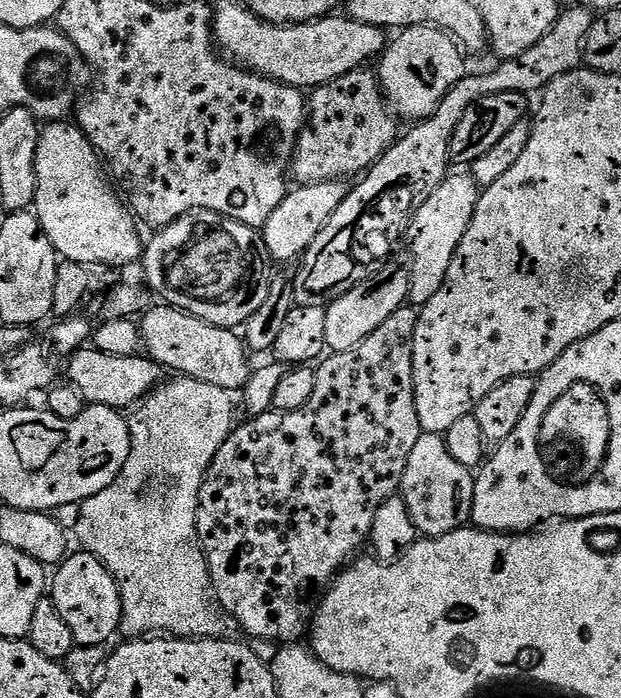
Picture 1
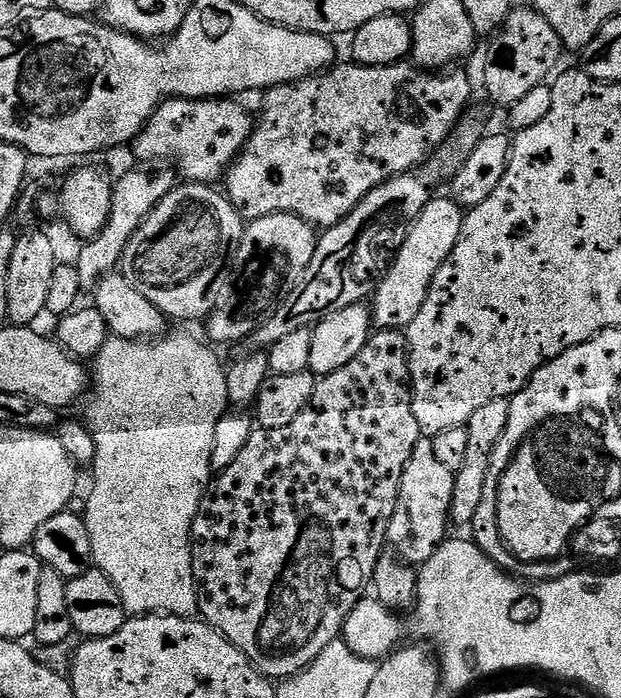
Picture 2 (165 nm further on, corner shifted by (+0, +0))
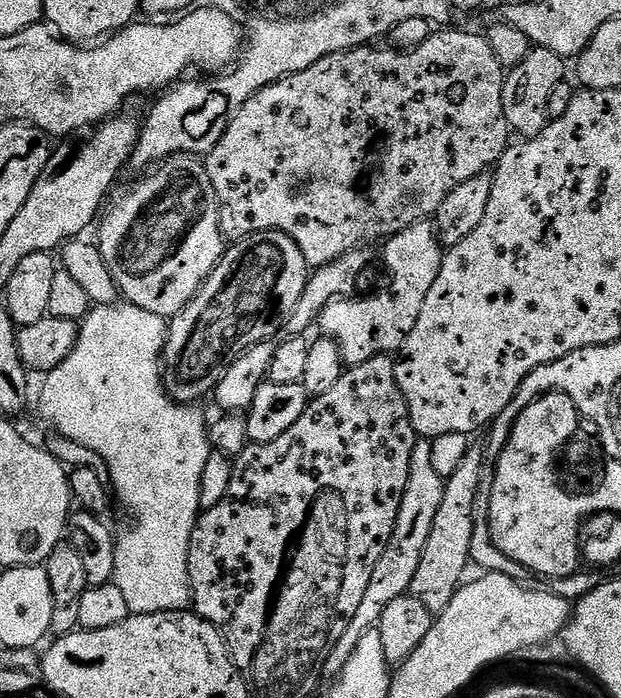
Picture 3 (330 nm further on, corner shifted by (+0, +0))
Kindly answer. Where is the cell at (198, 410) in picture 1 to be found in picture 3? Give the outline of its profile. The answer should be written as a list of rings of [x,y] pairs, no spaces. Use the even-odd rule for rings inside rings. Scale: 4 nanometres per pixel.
[[[117,302],[115,304],[101,304],[93,307],[88,315],[84,317],[80,324],[80,337],[76,343],[76,349],[70,354],[70,358],[66,358],[66,362],[62,362],[62,366],[58,366],[50,373],[43,377],[44,385],[40,388],[40,412],[53,425],[51,426],[55,431],[61,432],[66,438],[74,438],[74,442],[82,442],[82,446],[90,446],[90,450],[94,450],[94,454],[102,454],[102,458],[106,462],[106,466],[112,475],[111,487],[114,489],[114,496],[121,500],[128,508],[133,508],[136,511],[136,517],[132,520],[132,525],[125,530],[124,533],[119,533],[116,549],[114,550],[114,574],[112,575],[112,583],[118,586],[118,590],[122,590],[123,596],[126,598],[126,606],[129,613],[134,616],[145,616],[146,614],[158,614],[159,612],[183,612],[192,603],[192,587],[188,581],[188,555],[190,554],[190,538],[194,534],[194,526],[196,525],[196,517],[200,515],[202,509],[200,506],[200,495],[202,494],[202,470],[206,470],[206,458],[210,458],[210,454],[214,451],[211,444],[208,443],[208,424],[204,416],[199,412],[199,407],[191,404],[178,404],[171,396],[164,390],[164,381],[162,379],[162,353],[164,351],[164,342],[168,339],[169,321],[158,314],[150,314],[150,310],[142,310],[138,306],[129,304],[127,302]]]

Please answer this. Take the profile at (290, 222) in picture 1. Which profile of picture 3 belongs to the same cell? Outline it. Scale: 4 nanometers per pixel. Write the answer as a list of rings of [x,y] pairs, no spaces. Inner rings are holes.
[[[259,232],[253,236],[248,236],[245,240],[237,240],[225,251],[223,258],[216,264],[216,269],[209,274],[206,282],[196,292],[193,298],[183,310],[176,316],[171,317],[168,326],[168,339],[164,342],[164,351],[162,353],[162,379],[164,381],[164,390],[178,404],[195,405],[196,400],[200,400],[204,395],[211,393],[215,389],[217,382],[222,378],[222,374],[226,374],[226,370],[234,362],[234,358],[238,358],[246,350],[250,350],[250,346],[254,346],[263,340],[271,340],[279,337],[284,330],[284,323],[290,318],[290,314],[294,314],[294,310],[298,306],[298,302],[302,298],[302,294],[308,285],[308,277],[310,275],[310,265],[306,262],[306,258],[302,254],[302,250],[298,250],[298,246],[294,242],[294,238],[290,238],[281,232]]]

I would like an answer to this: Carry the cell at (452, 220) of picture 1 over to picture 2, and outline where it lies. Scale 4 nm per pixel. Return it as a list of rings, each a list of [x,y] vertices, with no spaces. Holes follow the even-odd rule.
[[[437,195],[424,207],[422,214],[418,214],[418,218],[410,226],[410,234],[406,234],[406,242],[402,242],[402,246],[396,251],[396,259],[375,289],[376,301],[371,301],[370,307],[377,329],[407,330],[410,322],[418,318],[418,310],[422,310],[422,302],[426,302],[426,294],[430,294],[434,274],[438,274],[442,262],[450,258],[458,242],[458,234],[462,234],[465,215],[465,209],[459,208],[447,195]]]

